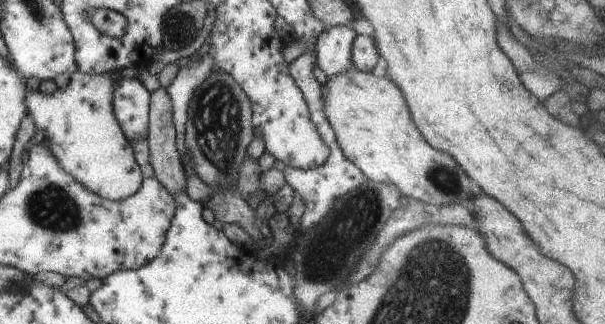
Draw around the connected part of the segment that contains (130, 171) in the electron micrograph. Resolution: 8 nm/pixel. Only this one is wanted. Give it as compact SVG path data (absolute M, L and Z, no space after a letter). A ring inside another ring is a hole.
M77 70L70 75L67 87L57 88L53 94L44 94L39 89L33 91L27 86L24 91L26 115L33 120L39 133L45 135L49 143L48 150L55 156L61 169L64 169L65 173L69 173L89 191L114 202L136 194L142 184L141 168L114 114L112 103L118 79L119 76L110 77L109 74L88 76Z

